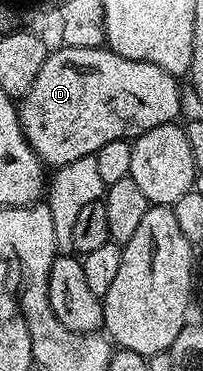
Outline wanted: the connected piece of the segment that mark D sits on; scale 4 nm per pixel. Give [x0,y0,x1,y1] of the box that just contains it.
[18,46,184,170]

